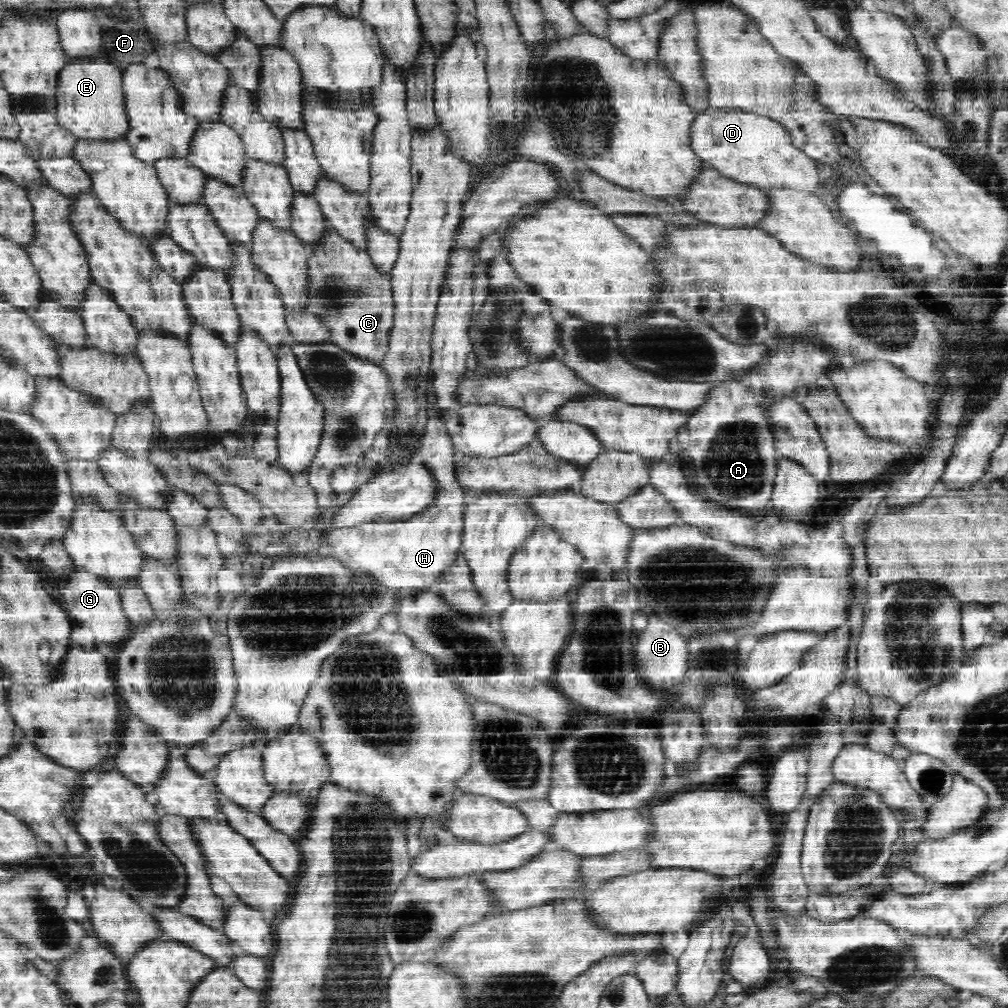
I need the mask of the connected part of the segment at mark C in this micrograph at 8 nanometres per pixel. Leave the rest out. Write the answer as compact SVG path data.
M330 230L324 242L314 248L310 256L311 304L308 313L316 314L332 330L332 342L358 359L379 364L389 347L390 330L394 322L394 300L389 274L378 272L371 256L358 252L350 243Z

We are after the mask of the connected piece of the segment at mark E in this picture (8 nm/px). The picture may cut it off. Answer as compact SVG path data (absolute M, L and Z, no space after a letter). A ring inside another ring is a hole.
M86 60L69 63L60 74L58 82L56 115L60 126L67 128L77 140L86 142L109 142L128 139L130 123L126 112L125 92L122 84L123 69L108 64L106 60Z

